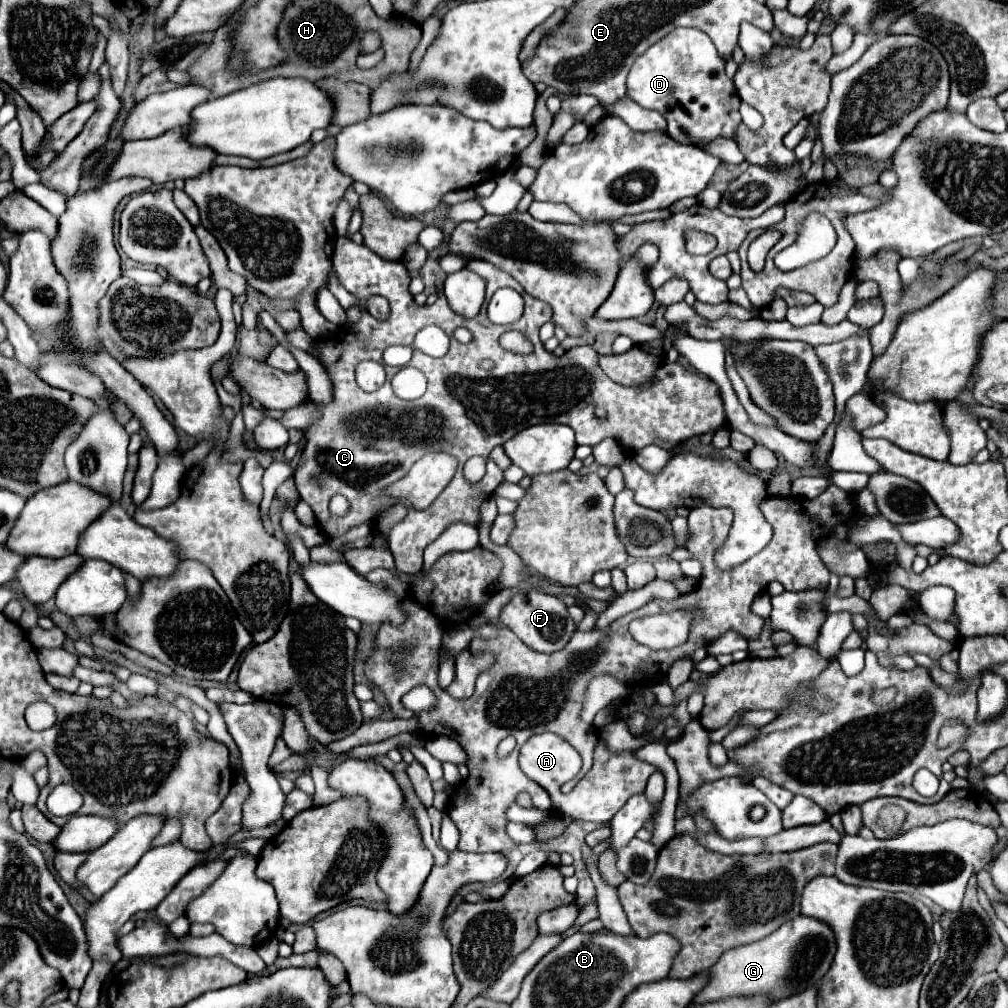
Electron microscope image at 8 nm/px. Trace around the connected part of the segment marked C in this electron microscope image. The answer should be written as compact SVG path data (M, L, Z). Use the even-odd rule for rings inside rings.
M339 238L337 240L335 254L333 254L333 266L335 266L335 270L339 274L341 284L359 300L357 306L361 310L361 318L359 318L359 322L355 322L351 326L339 328L339 332L333 334L331 338L317 340L317 352L319 352L317 360L325 366L325 370L327 370L327 374L329 374L329 378L333 382L333 400L329 404L317 404L317 410L319 410L321 418L315 420L303 432L307 444L305 444L303 452L301 452L301 458L299 458L299 464L297 464L297 470L295 470L295 484L297 484L297 490L299 490L299 496L303 500L307 500L309 506L313 508L317 524L323 530L323 534L327 538L339 538L339 536L343 536L347 530L351 530L355 526L361 526L361 524L375 526L385 516L385 508L377 506L377 504L371 504L371 496L379 496L377 492L387 488L387 484L393 484L395 480L403 478L409 472L409 468L413 466L413 462L417 462L423 454L427 454L427 452L447 452L447 454L455 456L459 460L457 472L455 472L451 484L447 484L447 488L439 494L439 500L435 500L435 504L431 504L431 508L425 508L421 512L419 510L409 510L409 514L403 520L399 520L391 528L391 532L389 532L389 548L391 548L391 552L395 556L395 562L397 562L397 568L401 572L417 574L421 570L421 566L423 566L423 550L425 550L425 546L429 542L433 542L451 522L465 520L465 522L475 524L475 526L479 524L479 504L485 498L489 498L493 494L493 490L503 482L503 470L499 470L497 464L489 460L489 452L493 450L493 446L505 444L511 436L515 436L523 428L529 428L529 426L535 426L535 424L543 424L543 422L559 422L559 424L567 424L567 426L571 426L575 430L577 444L595 446L603 438L609 436L609 438L615 438L619 444L623 444L625 448L631 448L631 450L639 450L639 448L649 446L649 444L655 444L655 446L661 446L665 450L671 450L673 446L681 444L683 440L687 440L691 436L699 436L699 434L705 434L705 432L715 432L717 428L721 428L725 424L725 420L723 420L723 404L719 402L719 390L715 388L715 384L711 384L711 380L707 380L707 378L703 378L703 376L699 376L695 372L685 370L677 362L675 364L663 364L661 368L657 368L653 380L649 380L649 382L645 382L645 384L641 384L637 388L637 386L621 386L621 384L611 382L607 378L607 374L599 368L599 364L597 364L599 356L597 356L597 352L591 346L571 348L561 358L557 358L551 352L547 352L543 348L541 340L539 340L539 328L541 328L541 324L551 321L552 309L545 302L541 302L541 300L526 294L521 289L519 282L511 280L511 276L505 276L505 272L499 272L499 268L495 268L491 264L485 264L481 260L471 260L469 262L469 270L477 272L487 282L484 304L479 312L479 316L475 316L473 320L467 320L467 318L451 312L451 308L447 306L442 286L438 289L437 302L434 304L431 304L431 306L415 304L413 294L409 292L409 274L407 274L407 270L405 270L405 266L401 262L383 260L383 258L375 256L375 252L371 252L369 248L357 246L355 242L351 242L347 238ZM505 286L521 292L524 300L523 316L517 322L513 322L513 324L497 326L497 324L493 324L487 318L485 308L487 308L494 292L498 288L505 288ZM371 296L383 296L383 298L389 300L391 316L389 316L387 322L375 320L365 310L365 302ZM431 324L439 326L439 328L443 328L447 332L447 336L451 338L451 346L449 346L449 352L443 358L431 358L431 356L423 354L421 350L413 350L413 358L409 360L407 366L415 366L415 368L419 368L427 376L427 392L419 400L407 402L407 400L401 400L401 398L393 396L391 378L397 374L399 368L391 368L391 366L385 366L387 380L385 380L385 384L379 390L363 392L357 386L353 370L355 370L355 366L361 360L383 362L381 356L383 356L383 350L387 346L391 346L391 344L413 346L415 334L421 328L431 326ZM457 326L469 328L473 332L473 342L459 344L453 338L453 330ZM509 330L519 330L521 334L531 338L535 350L529 356L521 356L521 354L513 354L513 352L501 348L499 346L499 336L503 332L509 332ZM471 354L483 354L483 358L491 358L495 362L495 368L491 372L483 372L477 366L481 362L481 358L471 358ZM595 406L601 406L601 408L607 410L607 420L605 422L599 422L593 416L593 408ZM471 456L481 456L487 462L485 476L479 482L475 482L475 484L469 484L463 478L463 464ZM311 478L319 480L321 492L313 492ZM333 494L343 494L351 502L351 510L347 512L347 516L337 518L337 516L333 516L329 512L327 504L329 504L329 498Z

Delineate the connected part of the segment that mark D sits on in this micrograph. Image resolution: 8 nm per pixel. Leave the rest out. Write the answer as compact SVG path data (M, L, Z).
M675 28L655 46L651 46L643 56L639 56L639 60L635 60L635 64L631 66L627 78L627 96L643 108L661 112L667 120L667 134L679 144L701 146L713 142L719 136L735 138L735 132L741 124L741 98L735 90L735 84L731 78L727 78L725 62L719 60L719 52L715 52L711 38L699 28Z

